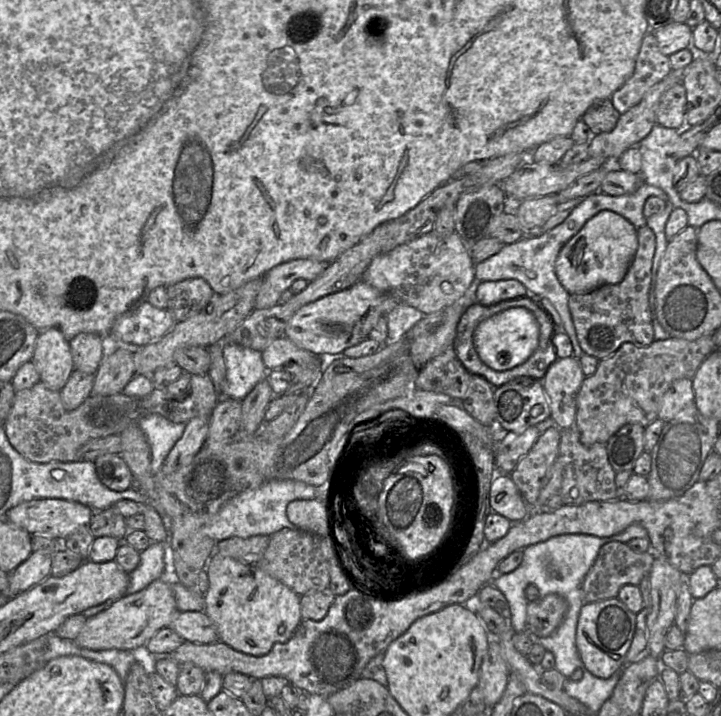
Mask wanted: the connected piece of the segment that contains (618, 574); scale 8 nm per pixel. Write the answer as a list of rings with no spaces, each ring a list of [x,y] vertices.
[[[609,542],[603,545],[583,580],[583,603],[617,598],[619,590],[624,585],[639,586],[642,579],[649,576],[655,556],[651,551],[636,553],[622,542]]]

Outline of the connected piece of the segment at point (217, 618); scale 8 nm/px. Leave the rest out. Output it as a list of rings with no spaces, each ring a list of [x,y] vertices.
[[[214,551],[206,562],[209,588],[204,612],[214,623],[219,641],[252,656],[266,655],[276,643],[287,642],[299,626],[300,596],[257,566],[250,566]]]

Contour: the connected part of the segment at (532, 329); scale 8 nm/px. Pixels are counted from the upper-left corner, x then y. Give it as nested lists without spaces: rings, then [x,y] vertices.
[[[526,306],[505,310],[484,321],[474,331],[475,349],[484,364],[495,371],[510,370],[524,363],[541,347],[542,327]]]

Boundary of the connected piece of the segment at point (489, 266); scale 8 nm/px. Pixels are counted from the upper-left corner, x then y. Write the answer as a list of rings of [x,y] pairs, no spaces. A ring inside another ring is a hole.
[[[643,182],[639,188],[632,194],[621,196],[610,196],[601,191],[594,192],[585,197],[585,199],[573,209],[568,217],[553,229],[541,235],[526,235],[515,243],[504,245],[495,255],[485,261],[475,265],[475,277],[480,281],[498,281],[515,279],[521,282],[529,293],[533,293],[540,298],[546,298],[558,312],[562,321],[562,331],[564,331],[571,340],[573,346],[573,357],[579,359],[584,352],[582,351],[573,324],[569,309],[570,293],[559,282],[555,273],[555,263],[562,247],[576,235],[585,223],[602,210],[610,210],[622,215],[636,229],[648,226],[654,232],[656,237],[656,250],[653,258],[651,271],[651,284],[656,286],[657,272],[660,261],[666,251],[668,240],[665,235],[666,223],[669,219],[674,206],[668,195],[660,188]],[[658,197],[665,201],[666,207],[661,213],[645,217],[643,213],[644,205],[648,198]]]

